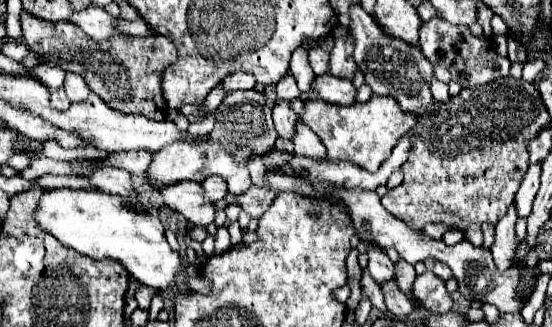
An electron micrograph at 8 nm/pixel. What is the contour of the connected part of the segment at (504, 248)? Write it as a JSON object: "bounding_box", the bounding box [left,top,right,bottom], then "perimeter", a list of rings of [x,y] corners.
{"bounding_box":[490,206,518,272],"perimeter":[[[510,206],[508,214],[504,214],[504,218],[500,218],[500,222],[496,224],[494,244],[490,246],[490,252],[494,254],[494,262],[502,272],[512,268],[514,252],[518,248],[514,224],[516,224],[516,214],[514,214],[514,206]]]}

